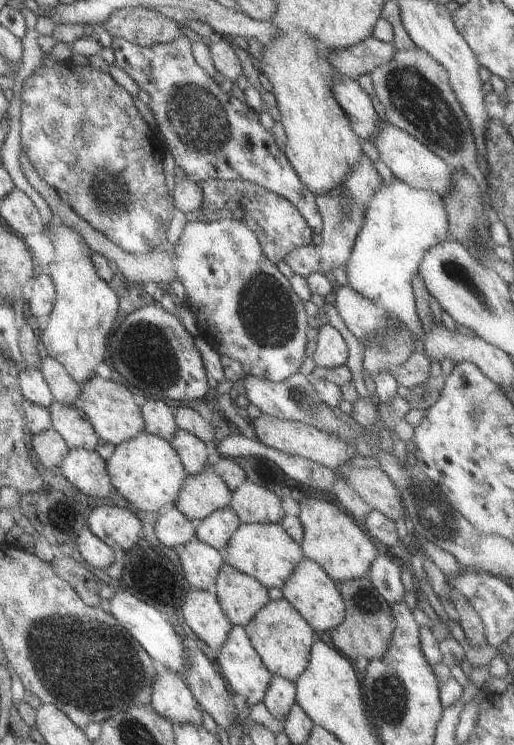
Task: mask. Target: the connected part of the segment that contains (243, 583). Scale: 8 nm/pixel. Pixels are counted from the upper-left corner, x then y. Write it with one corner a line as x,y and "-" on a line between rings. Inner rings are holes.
224,563
212,590
228,621
242,627
270,601
268,589
252,576

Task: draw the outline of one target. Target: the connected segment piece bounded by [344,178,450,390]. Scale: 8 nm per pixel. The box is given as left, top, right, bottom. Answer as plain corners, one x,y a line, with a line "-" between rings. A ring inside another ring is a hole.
396,178
383,180
379,190
367,203
362,229
344,267
350,288
389,311
413,334
415,349
412,355
392,373
399,385
410,390
428,381
432,362
422,348
424,328
415,308
412,280
426,252
450,237
447,223
445,206
437,193
410,187

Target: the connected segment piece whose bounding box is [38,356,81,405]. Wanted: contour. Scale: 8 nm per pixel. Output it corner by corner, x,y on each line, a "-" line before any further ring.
50,356
41,360
38,369
48,383
53,400
72,405
81,393
81,385
68,374
68,371

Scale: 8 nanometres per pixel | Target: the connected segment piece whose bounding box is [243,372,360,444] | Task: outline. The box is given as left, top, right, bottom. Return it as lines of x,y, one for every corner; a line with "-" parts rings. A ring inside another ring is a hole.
299,372
278,383
272,383
267,379
258,379
253,375
246,375
243,381
244,387
246,387
245,398
263,414
308,424
332,435
337,435
348,443
355,444
360,436
360,432
356,432
348,422
340,420
338,416
334,415
330,407
319,401
319,395
313,388
312,382

